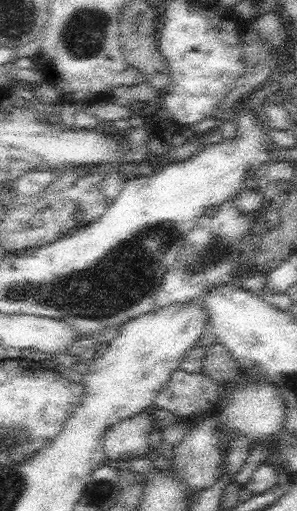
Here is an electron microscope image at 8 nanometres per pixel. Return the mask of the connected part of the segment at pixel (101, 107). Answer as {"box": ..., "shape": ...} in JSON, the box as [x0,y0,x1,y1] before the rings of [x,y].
{"box":[58,100,130,128],"shape":[[[102,100],[102,102],[82,102],[82,104],[68,104],[64,106],[62,104],[62,112],[58,116],[64,118],[64,126],[70,128],[74,124],[74,112],[76,110],[82,110],[82,112],[88,112],[92,114],[98,122],[104,122],[104,124],[110,124],[114,120],[122,120],[122,118],[130,118],[130,108],[124,108],[124,106],[116,106],[116,104],[110,104],[110,100]]]}

